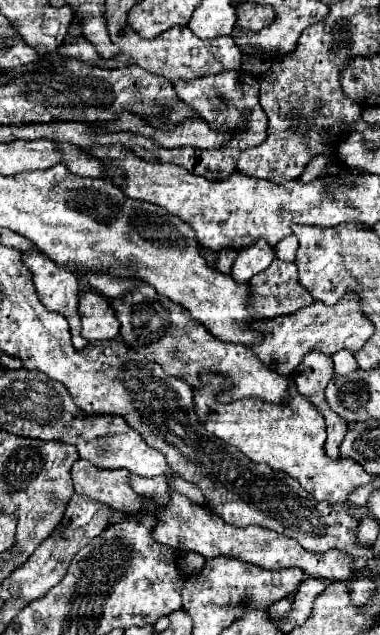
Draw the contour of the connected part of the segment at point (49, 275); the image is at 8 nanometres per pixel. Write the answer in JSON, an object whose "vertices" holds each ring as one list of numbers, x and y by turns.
{"vertices":[[24,251,26,265,34,271,34,285,42,303,60,315,66,317,72,333,72,345,76,351,82,351,88,341,80,335,80,317,78,317,78,279,72,271,54,265,46,255,38,251]]}

